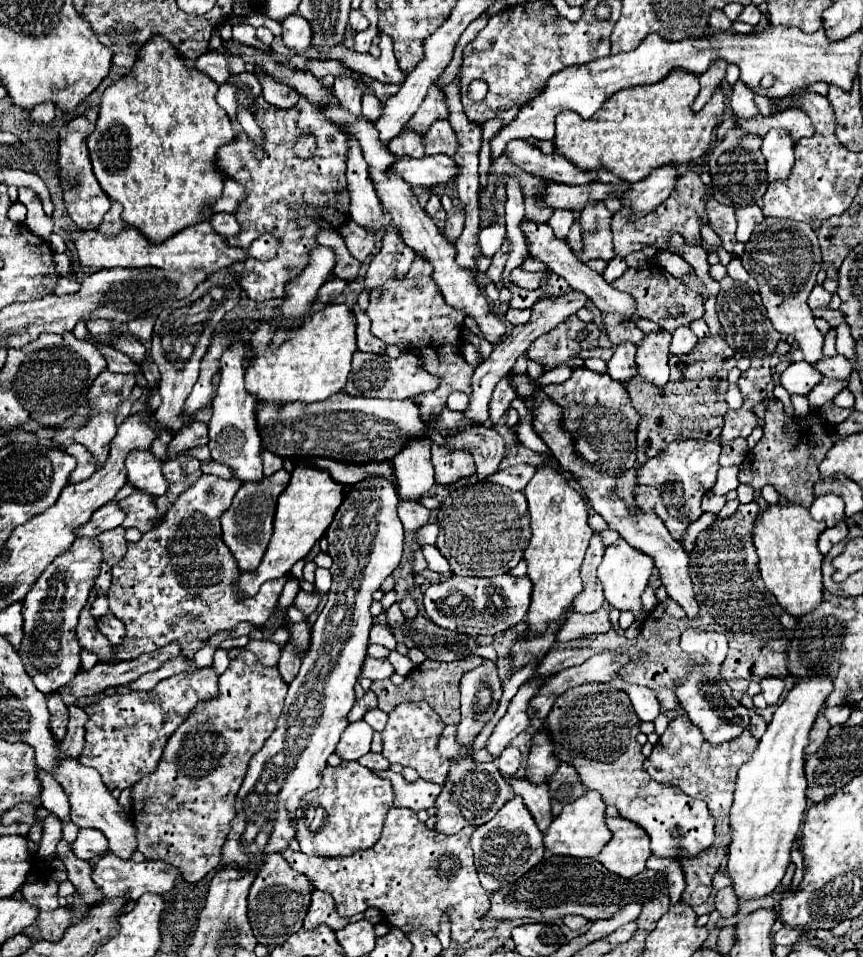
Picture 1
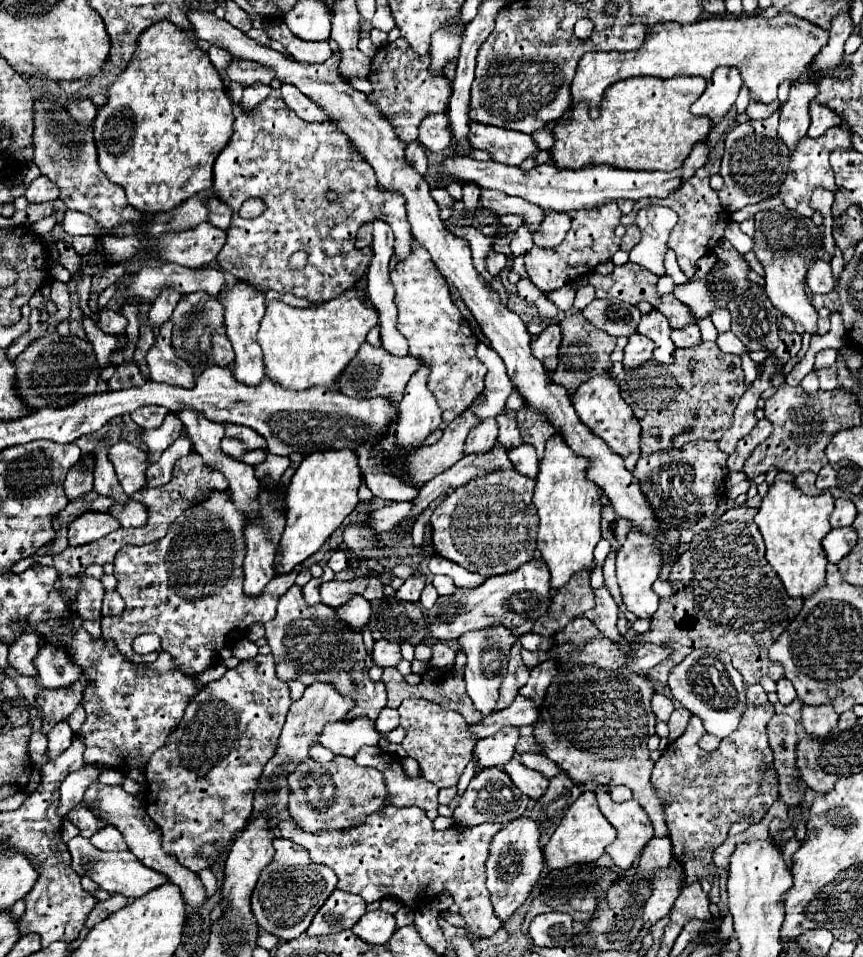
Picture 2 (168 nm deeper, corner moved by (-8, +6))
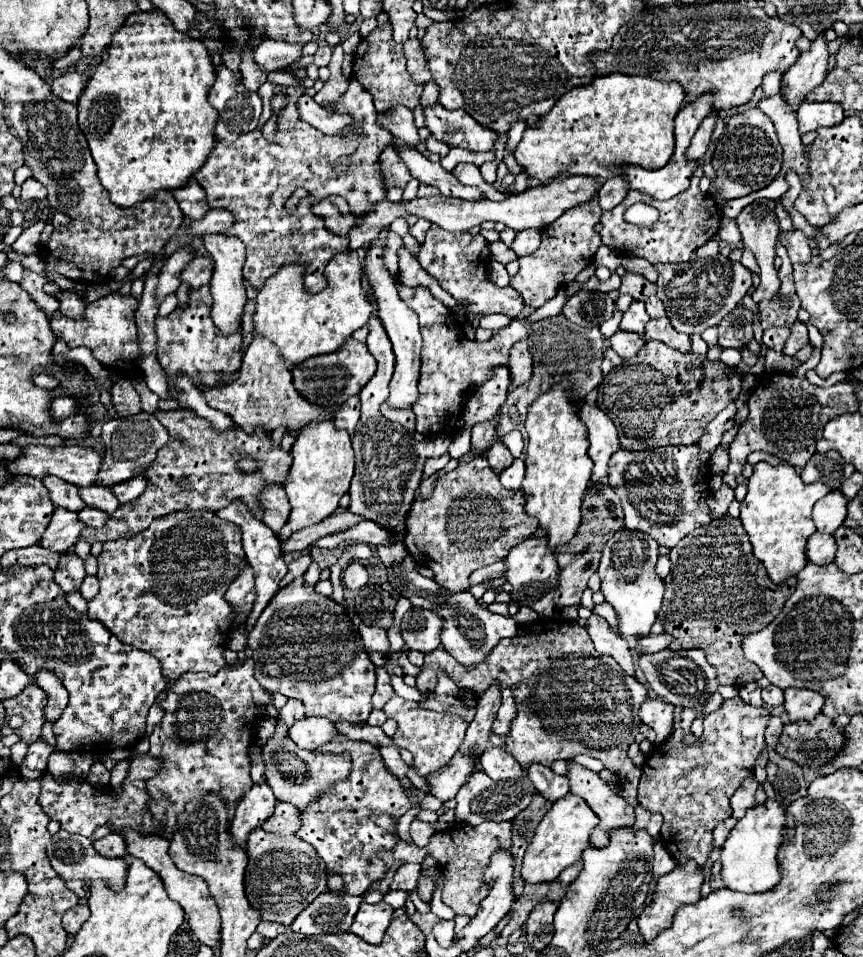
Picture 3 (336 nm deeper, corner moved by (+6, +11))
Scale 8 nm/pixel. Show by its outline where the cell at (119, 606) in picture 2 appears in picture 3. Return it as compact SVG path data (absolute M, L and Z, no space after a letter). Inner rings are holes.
M87 574L85 580L83 580L83 584L81 584L81 588L79 588L79 592L81 592L81 596L83 596L85 600L91 600L91 598L99 592L99 582L97 582L97 578Z

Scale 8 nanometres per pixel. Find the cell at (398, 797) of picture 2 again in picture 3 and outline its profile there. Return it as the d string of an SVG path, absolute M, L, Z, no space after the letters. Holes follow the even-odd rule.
M339 734L337 740L329 740L325 748L317 748L313 752L343 754L345 750L351 754L349 778L333 784L329 792L321 792L321 796L313 800L309 808L299 810L301 828L297 830L297 836L317 850L317 854L325 860L329 874L339 874L343 878L345 888L341 892L337 890L329 892L361 896L373 882L383 880L387 874L385 862L379 860L377 852L393 848L393 844L397 844L395 832L377 826L375 822L371 822L371 816L385 812L393 816L393 820L399 820L411 808L411 798L403 792L399 778L385 768L379 756L379 748L373 744L347 740L345 736Z

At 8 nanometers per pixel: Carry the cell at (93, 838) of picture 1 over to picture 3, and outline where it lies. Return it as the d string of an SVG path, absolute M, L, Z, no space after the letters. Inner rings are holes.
M111 832L109 836L97 840L93 846L95 846L95 850L101 852L101 856L105 856L105 858L127 858L127 856L129 856L129 852L125 852L125 842L123 842L123 838L121 838L119 834L115 834L115 832Z

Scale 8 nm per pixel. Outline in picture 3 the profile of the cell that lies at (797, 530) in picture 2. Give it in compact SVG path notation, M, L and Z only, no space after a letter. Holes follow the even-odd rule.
M759 462L753 466L753 476L747 480L747 496L741 502L741 522L751 540L755 558L761 560L775 584L799 574L807 566L805 544L815 532L811 510L813 504L829 492L831 488L821 484L821 480L805 484L799 472L787 462L777 466Z

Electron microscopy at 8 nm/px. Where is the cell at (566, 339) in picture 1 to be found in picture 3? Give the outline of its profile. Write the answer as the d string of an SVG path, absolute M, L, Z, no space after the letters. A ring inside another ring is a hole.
M527 340L517 342L511 348L511 358L509 358L509 372L511 372L511 384L513 386L523 386L531 378L531 354Z

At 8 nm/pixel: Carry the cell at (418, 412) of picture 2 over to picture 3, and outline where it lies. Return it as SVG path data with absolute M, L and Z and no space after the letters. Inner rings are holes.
M379 238L375 242L371 242L369 252L365 252L365 260L363 260L363 278L369 282L373 296L375 296L375 304L377 304L377 318L381 320L391 346L393 346L393 354L395 354L395 372L393 378L389 382L391 394L389 394L389 404L393 408L411 408L417 402L419 390L417 390L417 382L419 382L419 352L421 352L421 332L419 332L419 320L417 314L399 298L397 294L397 284L395 278L387 272L385 264L383 264L383 252L385 252L385 238Z

